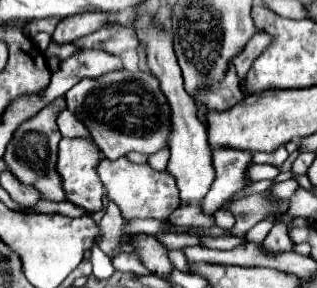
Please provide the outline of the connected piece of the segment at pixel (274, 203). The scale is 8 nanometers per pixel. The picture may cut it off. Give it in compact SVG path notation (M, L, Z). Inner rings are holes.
M259 192L247 198L237 200L235 204L223 206L225 210L231 210L231 214L237 218L235 226L231 228L233 236L245 236L249 228L253 228L257 222L265 220L267 216L273 216L277 212L287 212L289 202L287 200L273 200L267 192Z

